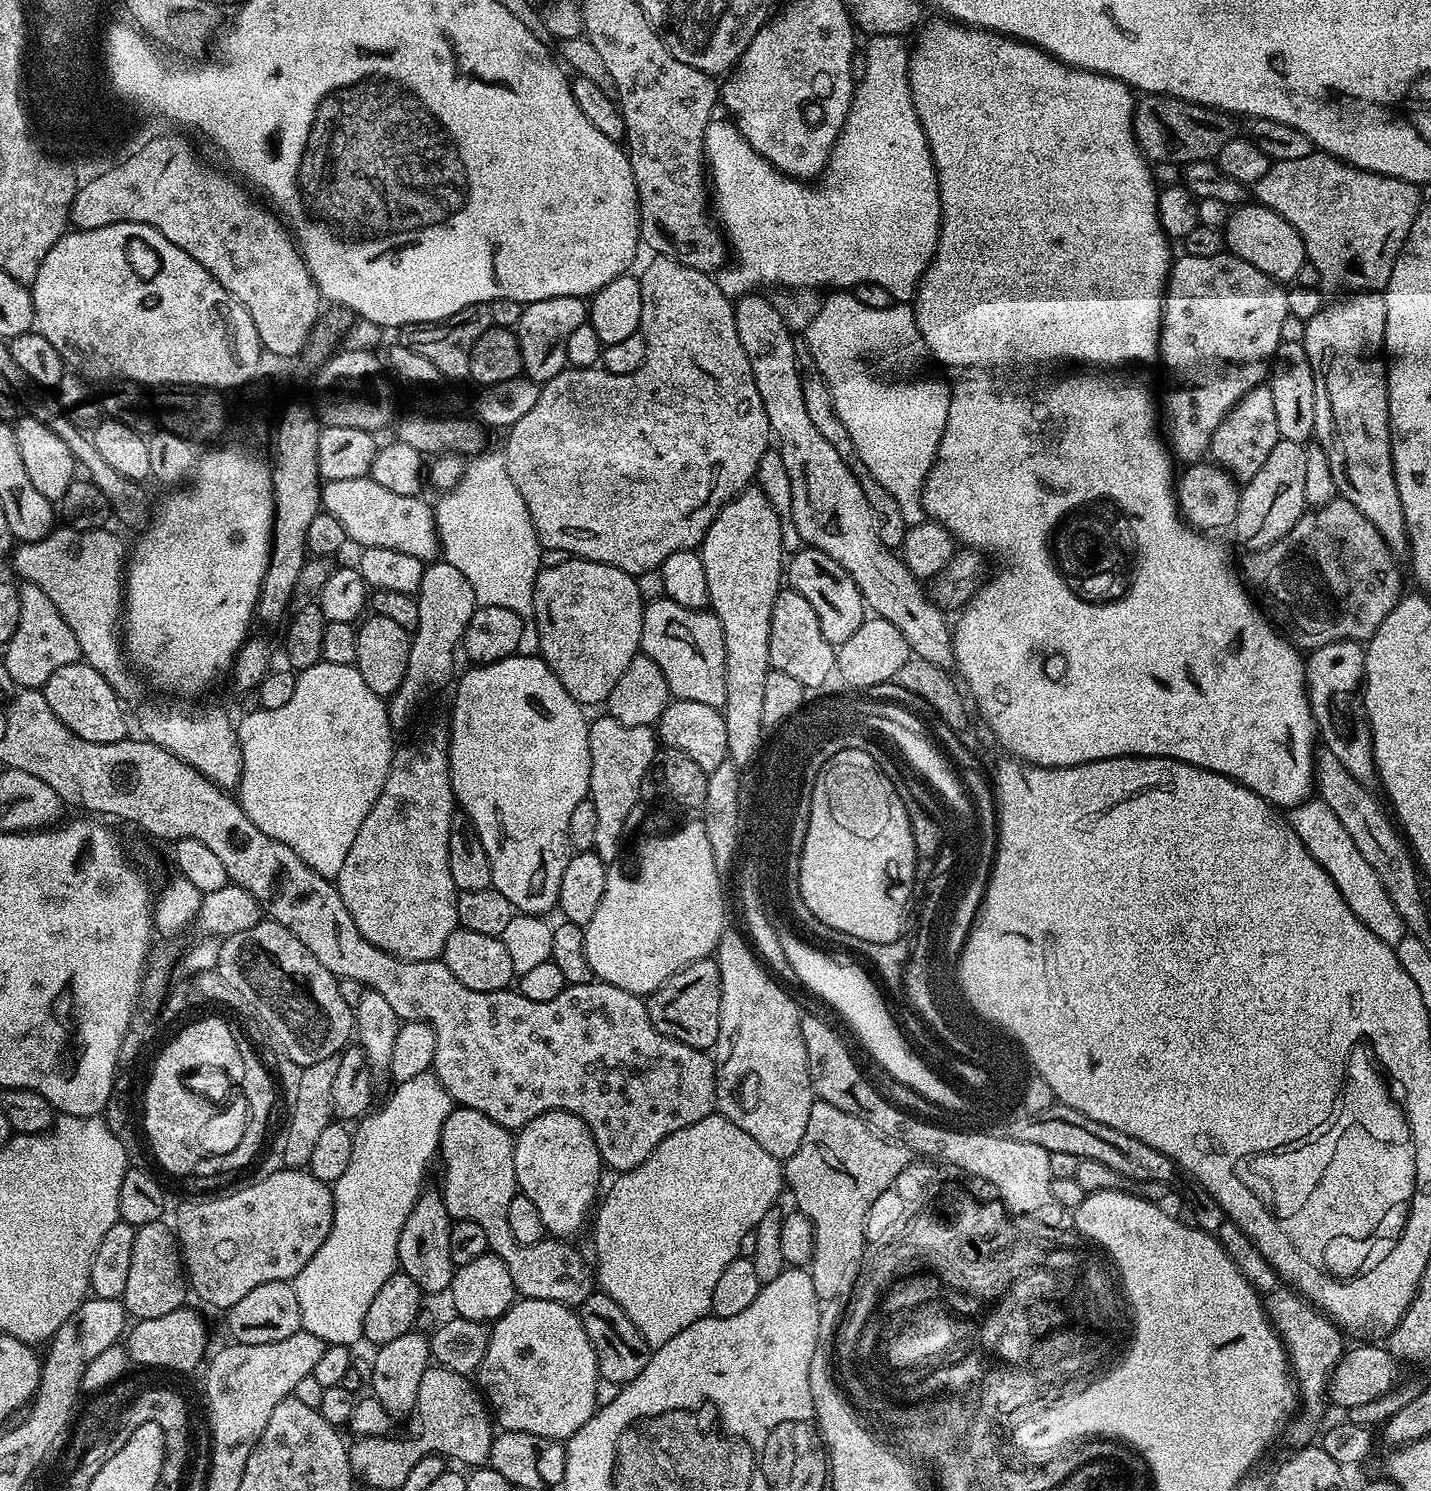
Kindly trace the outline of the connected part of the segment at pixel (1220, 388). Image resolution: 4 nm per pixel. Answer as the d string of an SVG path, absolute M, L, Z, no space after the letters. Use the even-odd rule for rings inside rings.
M1231 254L1214 258L1181 255L1173 263L1164 290L1164 311L1160 314L1158 360L1161 365L1164 363L1168 375L1164 396L1162 392L1162 428L1177 461L1203 461L1222 418L1245 394L1269 379L1272 358L1281 344L1282 321L1289 316L1287 297L1281 281L1270 279L1258 266L1250 266L1250 262Z

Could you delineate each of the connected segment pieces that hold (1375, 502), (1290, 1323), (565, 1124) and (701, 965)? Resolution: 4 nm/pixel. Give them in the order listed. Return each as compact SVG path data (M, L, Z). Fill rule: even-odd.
M1354 292L1333 300L1336 301L1325 303L1304 325L1303 346L1306 358L1310 358L1310 370L1314 370L1314 440L1326 454L1326 462L1330 462L1337 493L1374 522L1393 556L1407 557L1410 552L1408 531L1392 473L1392 431L1388 425L1388 369L1384 350L1386 302L1380 292Z
M1291 1286L1273 1287L1272 1291L1263 1297L1262 1303L1269 1322L1279 1334L1284 1347L1288 1349L1288 1362L1302 1397L1302 1411L1288 1421L1282 1436L1283 1439L1288 1439L1289 1449L1306 1448L1313 1443L1312 1435L1316 1432L1316 1423L1324 1412L1326 1389L1332 1379L1332 1373L1344 1357L1346 1336L1329 1316L1324 1315L1315 1304L1305 1300Z
M554 1110L546 1114L538 1114L538 1118L534 1118L526 1127L515 1133L514 1139L516 1188L526 1198L530 1198L530 1202L534 1202L534 1207L538 1209L538 1214L542 1214L545 1233L556 1238L572 1238L568 1236L574 1235L584 1223L584 1227L589 1223L590 1213L598 1200L596 1187L600 1184L602 1161L591 1130L582 1118L564 1110Z
M715 959L695 960L681 972L675 972L662 986L655 988L647 997L648 1017L662 1034L674 1038L691 1048L715 1049L720 1029L720 1003L722 986L720 971Z

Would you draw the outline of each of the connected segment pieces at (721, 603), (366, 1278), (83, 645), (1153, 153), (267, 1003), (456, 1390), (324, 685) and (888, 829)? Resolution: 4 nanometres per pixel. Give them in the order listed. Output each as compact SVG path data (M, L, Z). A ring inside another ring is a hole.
M749 486L720 508L710 530L698 549L702 566L706 566L706 586L710 611L722 622L726 646L726 702L722 709L726 722L728 759L737 766L751 765L760 755L766 740L762 722L762 701L766 687L766 674L770 670L770 618L774 614L774 598L778 598L782 577L786 572L786 553L783 548L782 517L768 501L759 486Z
M431 1070L418 1074L418 1078L406 1078L405 1080L399 1081L395 1087L396 1089L393 1090L388 1101L386 1101L380 1109L377 1107L375 1110L369 1111L368 1115L363 1117L363 1119L355 1125L352 1133L354 1150L350 1154L350 1166L346 1166L346 1171L342 1173L342 1178L338 1178L336 1183L331 1185L332 1197L334 1198L334 1222L332 1223L332 1229L326 1238L326 1242L322 1242L322 1246L318 1246L318 1254L314 1254L314 1258L310 1258L310 1262L306 1262L306 1266L296 1275L294 1281L298 1306L300 1307L301 1329L310 1334L314 1334L314 1336L326 1346L329 1344L355 1345L355 1340L357 1339L359 1341L361 1337L363 1337L366 1310L370 1310L370 1302L374 1302L374 1294L378 1294L378 1290L382 1290L382 1286L390 1277L397 1275L398 1261L396 1251L398 1250L400 1231L406 1222L406 1218L410 1214L410 1210L414 1210L416 1200L420 1197L420 1193L425 1191L426 1184L424 1184L424 1175L428 1172L428 1163L431 1162L432 1156L434 1160L434 1157L437 1155L444 1123L448 1115L452 1113L454 1107L452 1095L445 1090L440 1079L438 1079L435 1072Z
M57 526L53 528L50 535L38 542L29 544L17 543L11 553L10 561L16 567L16 572L21 581L38 586L45 591L50 602L58 606L58 614L66 618L66 626L74 630L74 638L78 638L78 646L83 663L94 666L106 682L120 697L121 701L128 702L128 699L139 690L140 684L136 676L124 665L126 653L122 647L121 637L118 629L122 624L122 613L124 610L124 573L126 571L126 544L119 540L114 533L108 532L107 527L103 528L70 528Z
M1144 94L1136 101L1132 129L1136 144L1149 161L1183 166L1215 158L1218 150L1222 150L1222 146L1226 146L1226 142L1237 135L1238 128L1232 125L1232 120L1229 113L1219 108L1207 108L1173 96Z
M261 918L254 926L233 936L223 937L221 953L215 971L228 983L229 989L236 992L256 1011L256 1016L268 1027L268 1032L280 1043L283 1055L295 1064L305 1065L321 1062L324 1058L344 1051L354 1036L354 1009L346 1006L338 990L340 981L286 926L271 918Z
M437 1364L429 1365L420 1379L414 1412L415 1415L418 1414L420 1422L418 1435L421 1440L424 1440L427 1456L437 1454L448 1460L452 1458L466 1464L465 1467L468 1468L481 1467L487 1463L489 1452L496 1437L496 1430L483 1395L468 1376L462 1376L457 1371Z
M321 660L319 664L303 669L296 677L294 695L290 697L290 702L284 703L278 710L266 710L259 706L253 707L253 712L245 714L236 724L236 733L240 739L240 749L242 750L242 774L238 785L238 799L246 818L262 830L272 840L282 842L306 862L318 874L329 878L335 878L342 870L342 862L346 862L346 854L350 854L350 846L354 846L354 838L358 838L358 830L362 830L362 822L366 822L366 814L374 806L378 794L382 794L382 786L386 782L386 774L390 770L390 762L394 751L392 735L394 729L388 720L388 705L385 697L374 694L370 686L366 686L366 678L358 671L355 664L346 666L334 666L334 662Z
M848 749L834 754L821 770L820 776L813 786L813 796L810 802L809 826L806 830L805 844L801 852L800 893L804 905L818 918L820 924L830 926L834 930L842 930L842 934L854 934L854 938L862 938L866 942L879 944L895 944L901 939L905 931L904 911L908 908L908 899L912 896L912 886L917 883L915 878L915 864L917 862L914 836L911 834L910 818L907 816L906 806L903 805L897 791L886 776L875 764L874 758L862 750Z

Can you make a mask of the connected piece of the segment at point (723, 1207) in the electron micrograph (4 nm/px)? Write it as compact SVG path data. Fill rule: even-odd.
M713 1114L706 1118L698 1118L698 1122L686 1126L682 1130L674 1130L674 1134L670 1134L666 1138L662 1138L662 1142L658 1142L654 1154L650 1154L650 1158L646 1158L646 1162L642 1162L642 1166L629 1172L621 1172L615 1179L616 1181L609 1186L608 1193L605 1196L603 1193L590 1224L592 1240L596 1243L594 1276L598 1281L599 1291L614 1298L614 1302L618 1302L618 1306L622 1306L626 1318L630 1318L630 1322L634 1322L638 1334L642 1334L649 1349L655 1350L661 1348L666 1342L670 1342L670 1338L674 1338L674 1334L682 1334L682 1330L686 1330L686 1326L698 1322L703 1316L711 1313L714 1286L718 1282L722 1270L726 1270L726 1266L730 1266L730 1262L734 1262L740 1255L742 1237L755 1232L758 1222L762 1222L764 1215L773 1211L775 1204L772 1203L779 1198L780 1191L785 1191L784 1166L781 1160L774 1158L774 1154L762 1150L762 1146L758 1146L758 1142L754 1142L754 1138L750 1138L750 1134L746 1134L746 1130L742 1130L742 1126L734 1126L734 1122L730 1122L725 1116Z

